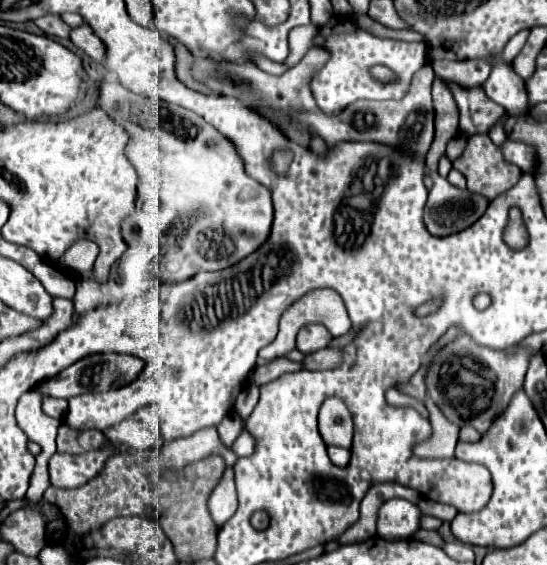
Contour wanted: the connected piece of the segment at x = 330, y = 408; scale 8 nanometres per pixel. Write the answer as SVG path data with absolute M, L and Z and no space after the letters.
M329 397L321 404L319 434L327 446L351 448L351 444L353 444L353 416L343 400Z

